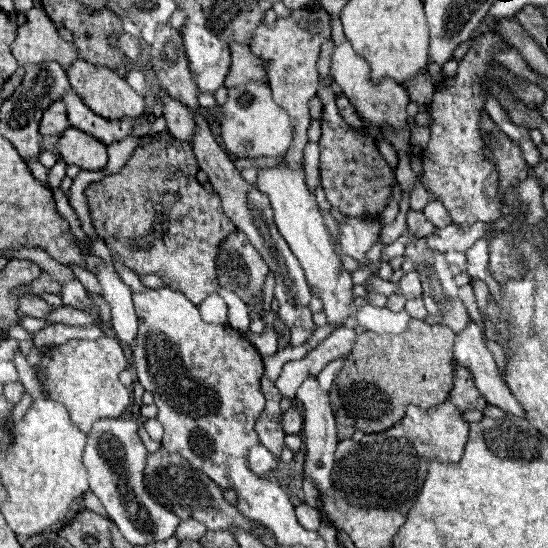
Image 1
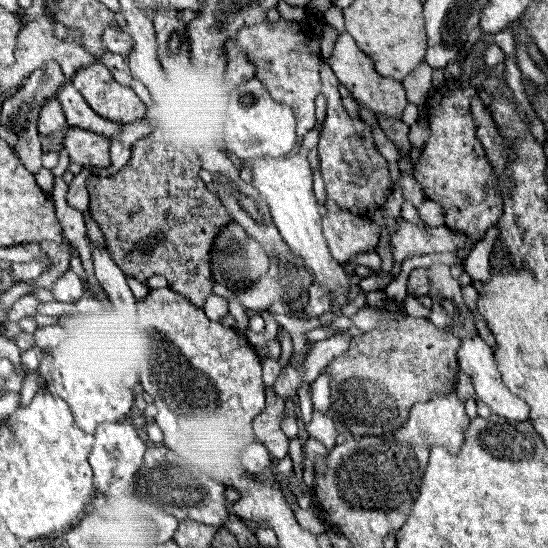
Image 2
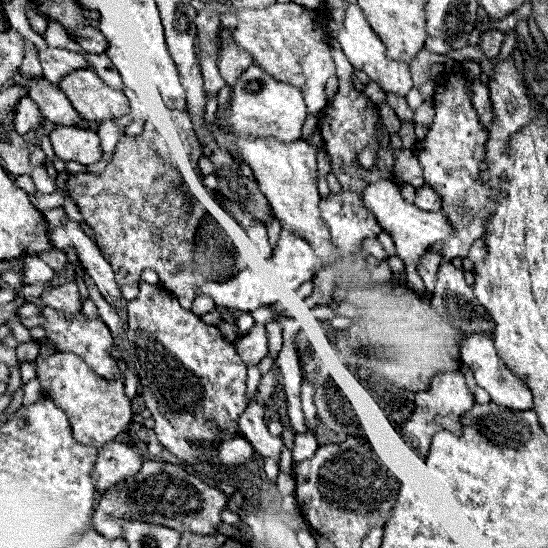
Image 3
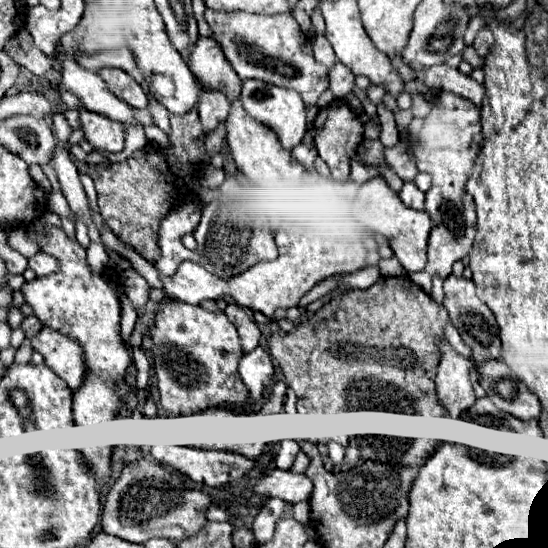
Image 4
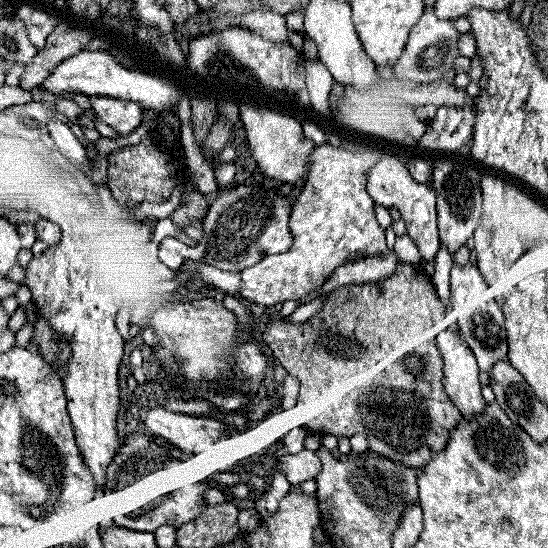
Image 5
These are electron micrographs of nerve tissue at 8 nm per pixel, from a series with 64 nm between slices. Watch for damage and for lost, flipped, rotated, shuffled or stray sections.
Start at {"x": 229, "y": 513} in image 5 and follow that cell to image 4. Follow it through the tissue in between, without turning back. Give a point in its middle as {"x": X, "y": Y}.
{"x": 214, "y": 544}

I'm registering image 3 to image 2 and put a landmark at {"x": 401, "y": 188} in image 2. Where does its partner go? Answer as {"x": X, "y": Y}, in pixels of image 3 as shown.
{"x": 406, "y": 173}

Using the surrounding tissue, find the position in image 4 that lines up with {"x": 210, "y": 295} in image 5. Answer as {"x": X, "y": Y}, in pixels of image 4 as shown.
{"x": 213, "y": 302}

